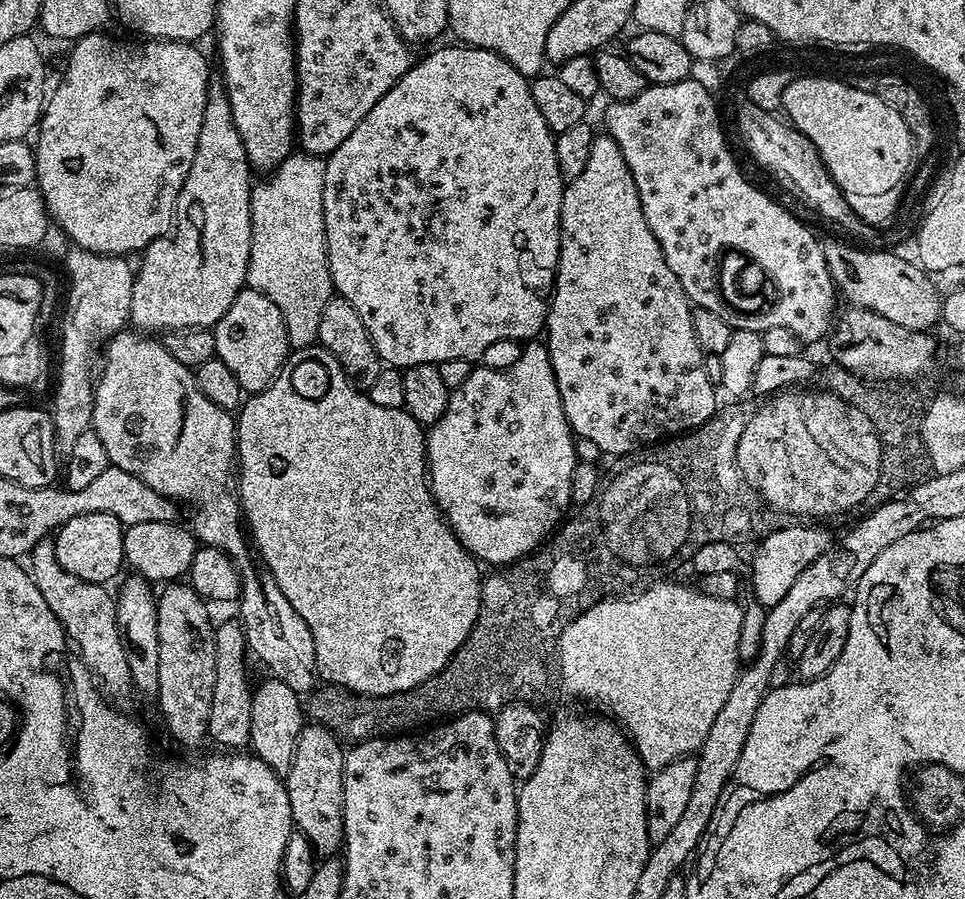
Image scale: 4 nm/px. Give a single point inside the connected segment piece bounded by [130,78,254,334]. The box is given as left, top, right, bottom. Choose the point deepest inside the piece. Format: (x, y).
(189, 277)

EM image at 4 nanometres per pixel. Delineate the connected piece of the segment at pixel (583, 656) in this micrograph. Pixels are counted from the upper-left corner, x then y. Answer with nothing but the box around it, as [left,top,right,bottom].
[558,582,743,770]

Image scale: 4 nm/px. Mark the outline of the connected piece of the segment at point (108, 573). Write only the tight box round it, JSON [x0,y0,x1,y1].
[55,512,125,585]

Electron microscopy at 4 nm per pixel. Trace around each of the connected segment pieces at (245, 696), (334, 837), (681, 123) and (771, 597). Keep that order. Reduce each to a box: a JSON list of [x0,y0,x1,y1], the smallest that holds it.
[[208,623,253,750],[286,723,344,858],[604,79,838,342],[752,522,834,609]]

